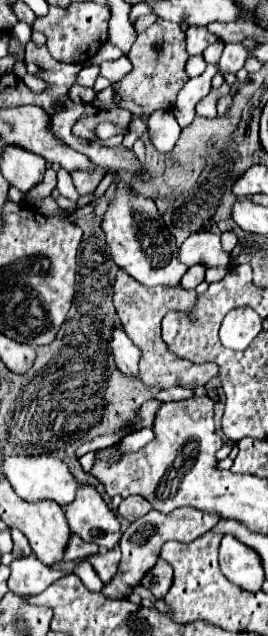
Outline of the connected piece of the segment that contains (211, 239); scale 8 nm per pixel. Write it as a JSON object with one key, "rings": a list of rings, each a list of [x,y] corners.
{"rings":[[[215,232],[191,234],[179,248],[179,262],[187,266],[203,264],[207,268],[227,268],[229,252],[221,246],[221,236]]]}

